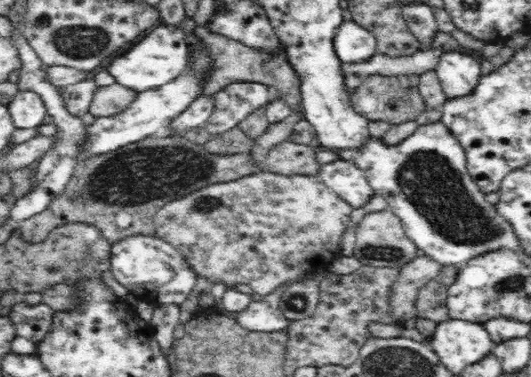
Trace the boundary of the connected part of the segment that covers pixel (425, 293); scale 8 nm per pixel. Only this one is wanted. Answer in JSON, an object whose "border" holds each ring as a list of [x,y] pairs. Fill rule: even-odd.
{"border":[[[438,279],[425,283],[417,296],[417,317],[430,319],[436,323],[450,319],[446,305],[447,286],[441,284]]]}

